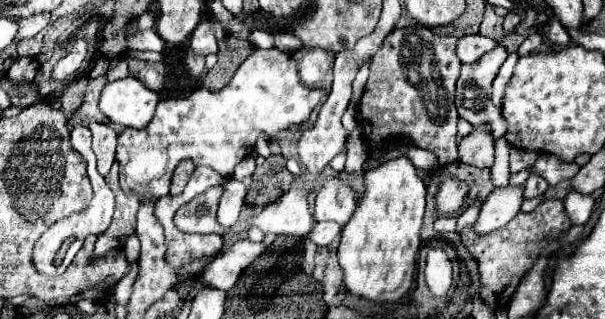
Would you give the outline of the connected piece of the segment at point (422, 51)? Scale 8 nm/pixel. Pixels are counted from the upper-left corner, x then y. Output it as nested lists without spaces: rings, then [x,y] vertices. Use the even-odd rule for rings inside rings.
[[[411,25],[393,29],[381,49],[373,55],[369,65],[369,79],[365,85],[365,93],[359,101],[359,123],[363,127],[363,133],[369,141],[371,149],[377,149],[377,157],[381,151],[389,145],[391,139],[409,139],[411,145],[429,149],[439,157],[439,167],[445,167],[453,161],[457,161],[457,109],[453,105],[455,97],[455,83],[459,77],[461,61],[455,55],[457,37],[443,37],[433,33],[427,27]]]

